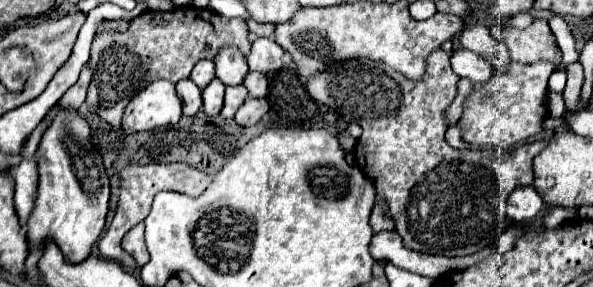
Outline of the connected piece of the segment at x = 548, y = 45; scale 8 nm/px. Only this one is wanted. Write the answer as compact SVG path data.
M537 18L529 28L525 30L517 30L517 28L509 28L509 26L493 26L491 34L505 42L511 58L515 62L521 64L531 64L531 62L539 62L539 60L547 60L551 64L559 64L561 62L561 50L555 42L555 36L547 24L545 18Z

